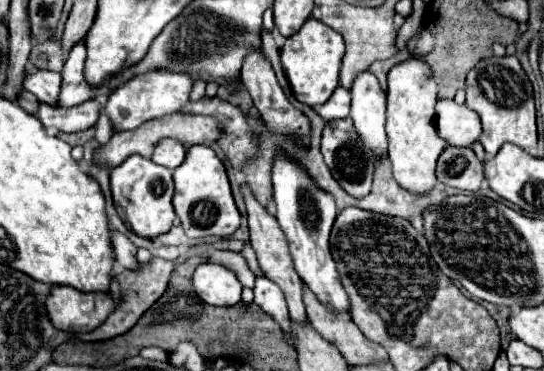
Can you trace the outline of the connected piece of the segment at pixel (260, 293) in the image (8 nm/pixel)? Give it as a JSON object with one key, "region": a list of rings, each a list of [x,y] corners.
{"region":[[[258,275],[256,277],[256,283],[254,283],[254,303],[258,303],[268,315],[274,315],[274,319],[280,323],[284,335],[286,335],[286,341],[292,345],[292,339],[290,339],[290,323],[288,323],[288,307],[286,307],[286,301],[284,301],[284,295],[282,295],[282,289],[266,279],[266,275]]]}

